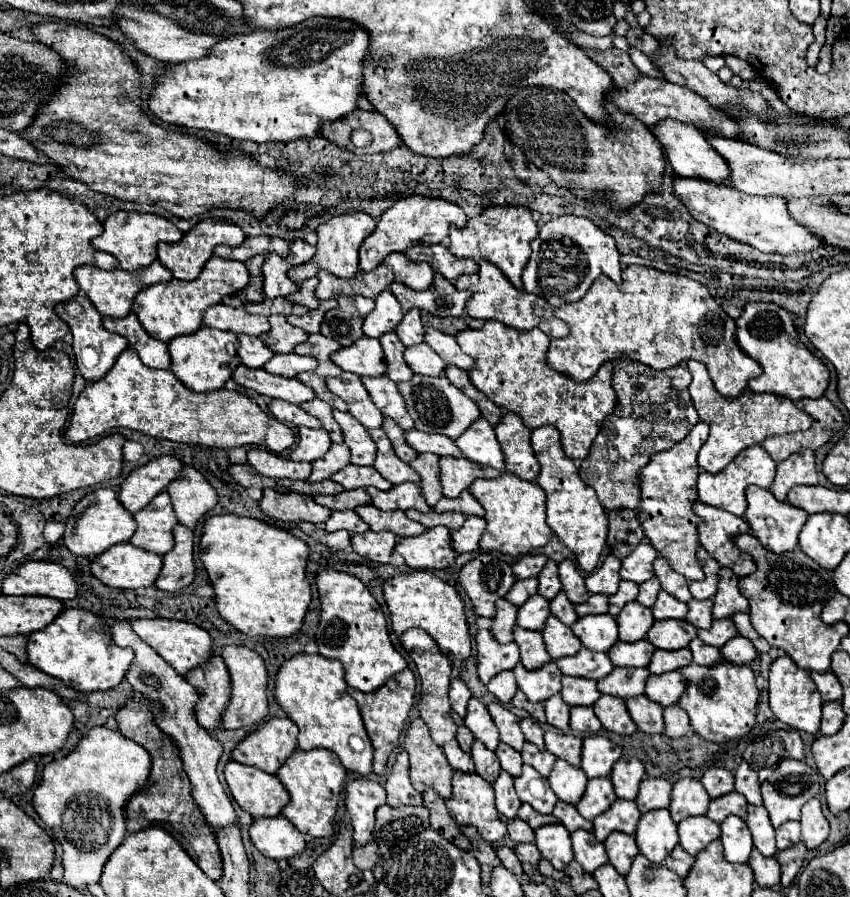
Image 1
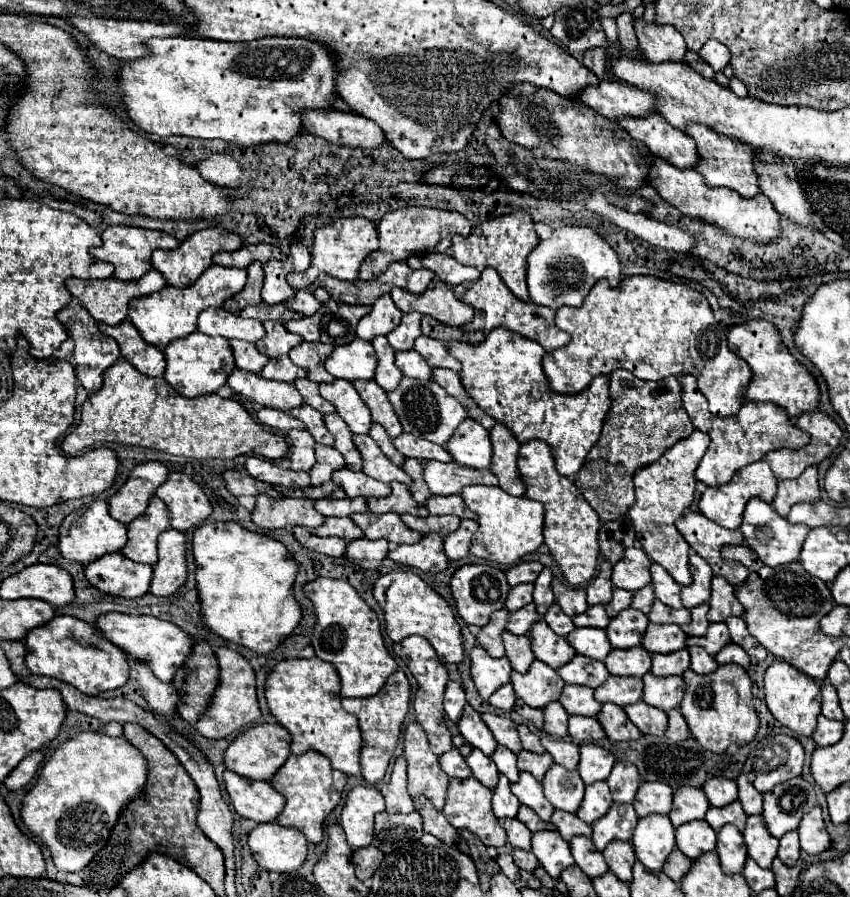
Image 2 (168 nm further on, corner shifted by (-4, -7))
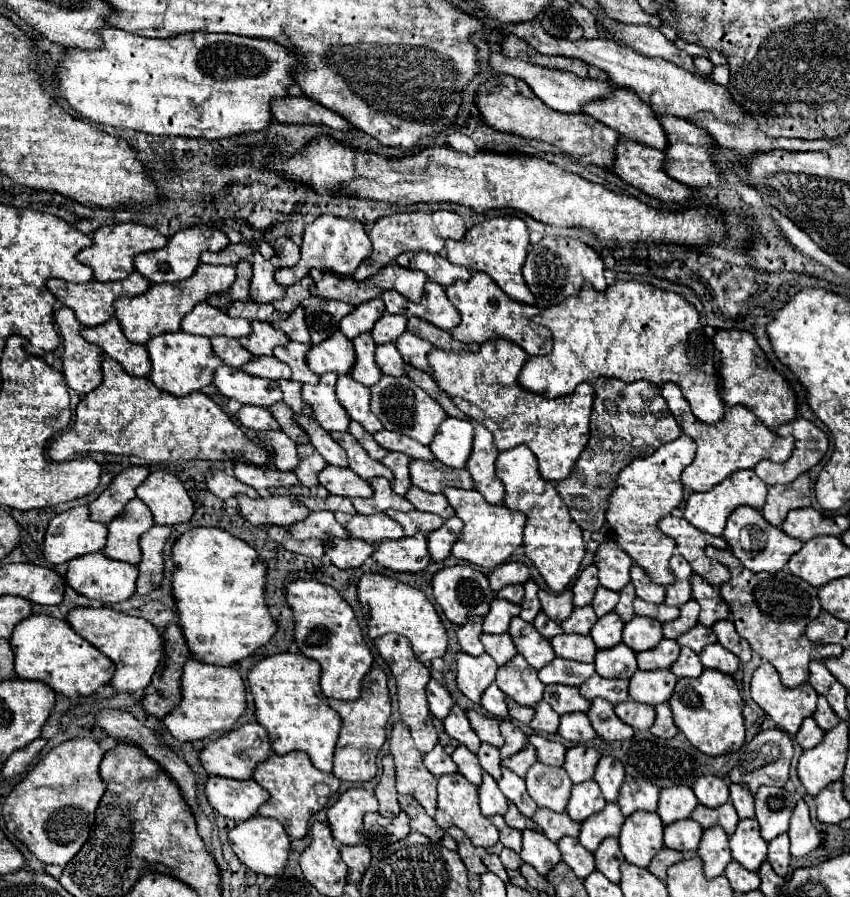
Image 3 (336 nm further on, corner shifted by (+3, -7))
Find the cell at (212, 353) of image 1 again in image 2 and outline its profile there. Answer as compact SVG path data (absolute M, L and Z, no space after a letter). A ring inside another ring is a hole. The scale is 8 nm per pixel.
M194 331L188 337L172 341L164 349L164 359L166 359L164 379L184 397L200 397L200 395L216 393L218 387L226 383L230 371L234 369L234 359L228 339L210 337L200 331Z

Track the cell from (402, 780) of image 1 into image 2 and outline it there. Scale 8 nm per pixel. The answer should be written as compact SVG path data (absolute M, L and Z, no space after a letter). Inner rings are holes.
M398 757L392 769L388 791L384 795L388 813L412 813L414 803L406 791L406 759Z

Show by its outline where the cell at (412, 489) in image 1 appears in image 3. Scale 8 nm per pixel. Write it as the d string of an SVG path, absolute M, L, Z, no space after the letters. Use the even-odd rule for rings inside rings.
M383 477L371 479L371 487L373 487L373 495L369 499L353 499L353 505L357 509L357 513L361 515L373 515L375 511L387 511L387 509L397 509L397 511L415 511L415 507L405 499L399 497L393 489L391 483Z

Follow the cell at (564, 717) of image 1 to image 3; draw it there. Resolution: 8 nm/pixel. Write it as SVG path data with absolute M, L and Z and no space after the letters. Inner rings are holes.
M539 701L537 707L535 707L535 711L537 711L537 713L535 713L533 721L531 721L533 731L537 731L537 733L549 733L549 735L557 733L559 715L551 709L551 705L545 703L545 701Z

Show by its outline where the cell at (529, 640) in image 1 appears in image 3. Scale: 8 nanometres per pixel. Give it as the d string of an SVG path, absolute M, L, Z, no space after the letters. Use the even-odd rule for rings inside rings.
M483 633L481 635L481 643L485 645L485 651L495 659L495 663L499 667L505 665L505 663L509 663L517 655L517 649L515 649L509 633L501 633L501 635Z

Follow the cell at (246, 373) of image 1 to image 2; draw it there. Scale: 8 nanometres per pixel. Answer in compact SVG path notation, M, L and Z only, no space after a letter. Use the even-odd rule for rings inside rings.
M234 369L228 375L226 383L234 389L234 393L238 393L254 403L260 403L264 407L290 411L304 403L302 395L298 395L294 385L282 383L282 381L270 381L256 373L246 373L242 369Z

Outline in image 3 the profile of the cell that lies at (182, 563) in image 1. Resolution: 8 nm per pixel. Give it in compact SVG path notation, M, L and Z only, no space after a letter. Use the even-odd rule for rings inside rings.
M155 525L141 537L141 563L139 563L139 579L137 593L147 595L153 589L161 587L163 581L163 547L167 537L171 535L171 527Z

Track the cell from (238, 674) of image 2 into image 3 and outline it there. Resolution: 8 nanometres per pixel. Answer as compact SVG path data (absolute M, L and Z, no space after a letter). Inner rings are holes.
M191 657L181 677L181 703L163 719L165 727L179 741L197 741L213 733L231 731L245 711L245 685L239 671L231 665L211 665Z

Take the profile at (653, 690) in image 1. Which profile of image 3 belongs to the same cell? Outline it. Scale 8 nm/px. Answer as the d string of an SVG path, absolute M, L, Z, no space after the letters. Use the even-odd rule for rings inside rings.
M669 669L635 671L635 675L629 681L629 695L637 703L655 707L655 705L667 703L671 699L675 683L677 683L677 677Z

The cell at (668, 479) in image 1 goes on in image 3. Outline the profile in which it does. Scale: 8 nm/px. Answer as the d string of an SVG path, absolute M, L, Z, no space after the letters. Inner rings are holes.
M679 435L675 441L659 447L649 457L633 459L617 477L617 489L609 499L607 523L615 533L615 541L619 549L623 549L639 567L643 567L649 577L667 587L675 583L675 575L669 569L669 559L675 551L675 543L663 531L659 531L657 523L667 517L675 507L683 501L683 483L681 473L693 461L697 445L689 435Z

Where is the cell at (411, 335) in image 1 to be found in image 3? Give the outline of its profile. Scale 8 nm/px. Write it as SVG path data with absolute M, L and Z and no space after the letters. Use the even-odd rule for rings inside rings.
M385 313L383 319L379 319L371 331L371 337L377 345L383 343L393 343L407 327L407 317L405 315L391 315Z

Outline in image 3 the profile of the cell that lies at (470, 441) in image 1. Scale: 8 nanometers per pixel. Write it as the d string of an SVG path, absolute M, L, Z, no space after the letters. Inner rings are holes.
M447 417L445 423L439 425L439 433L429 449L443 465L453 469L465 467L473 451L473 425L463 419Z

